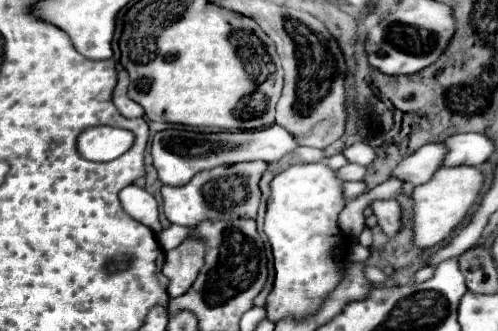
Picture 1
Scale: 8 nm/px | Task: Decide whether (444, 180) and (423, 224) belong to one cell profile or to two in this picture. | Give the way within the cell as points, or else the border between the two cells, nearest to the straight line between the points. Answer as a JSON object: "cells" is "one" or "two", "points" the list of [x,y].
{"cells":"one","points":[[432,202]]}

